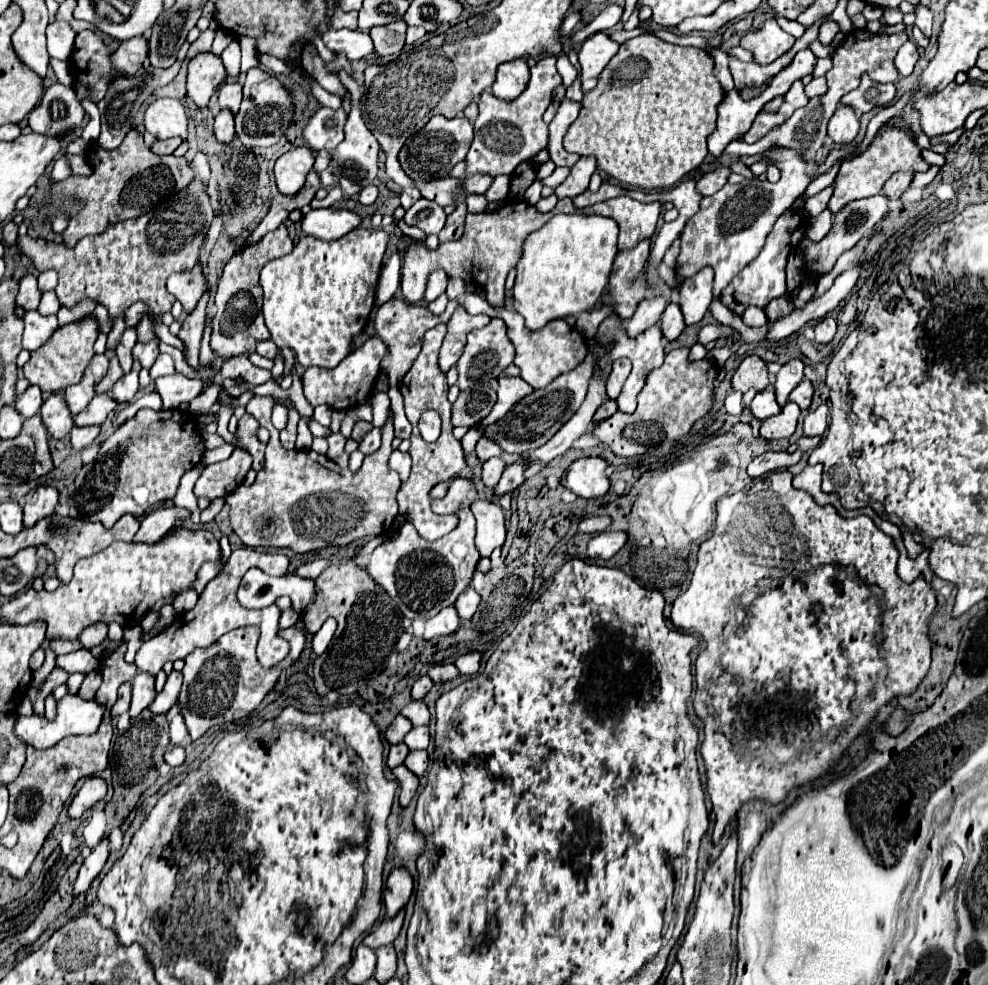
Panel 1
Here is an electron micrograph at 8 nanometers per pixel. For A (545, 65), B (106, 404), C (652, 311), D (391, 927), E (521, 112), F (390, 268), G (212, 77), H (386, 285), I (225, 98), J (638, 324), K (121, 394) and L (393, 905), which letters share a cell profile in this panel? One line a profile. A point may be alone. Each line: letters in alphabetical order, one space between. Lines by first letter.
A E
B
C J
D
F H
G
I
K
L

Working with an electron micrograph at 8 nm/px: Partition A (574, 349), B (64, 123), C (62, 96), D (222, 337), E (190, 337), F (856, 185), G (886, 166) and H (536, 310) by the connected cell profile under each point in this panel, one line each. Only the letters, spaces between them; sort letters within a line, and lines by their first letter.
A
B C
D
E
F G
H

